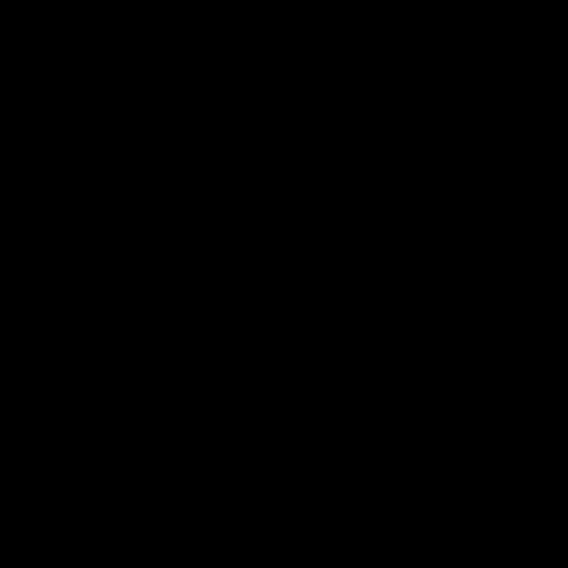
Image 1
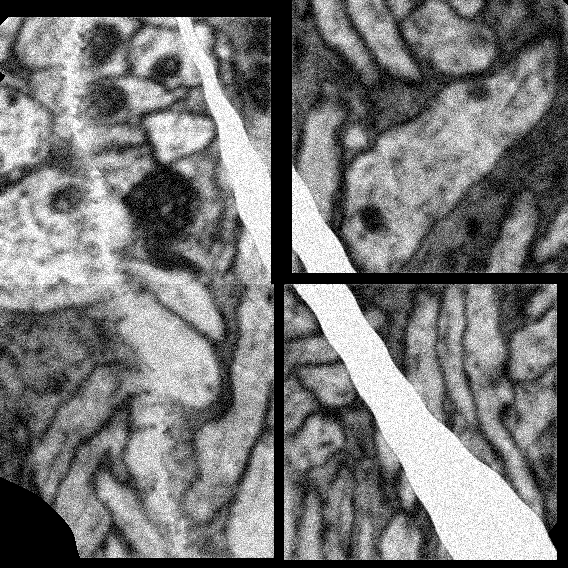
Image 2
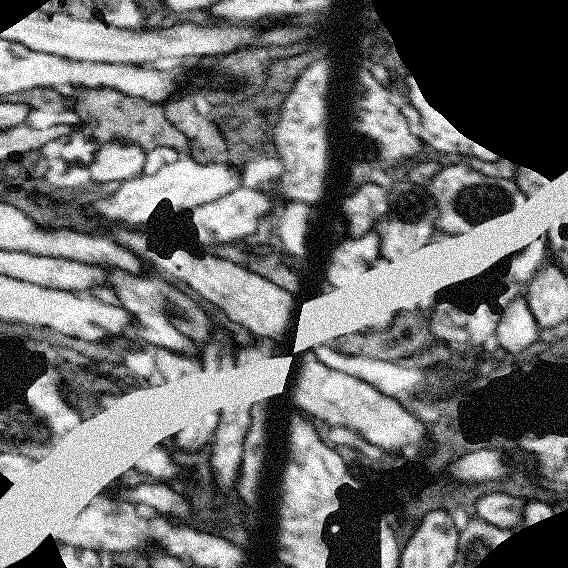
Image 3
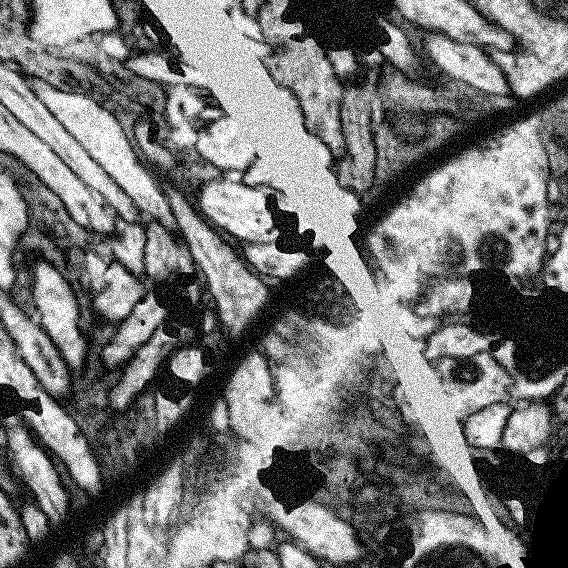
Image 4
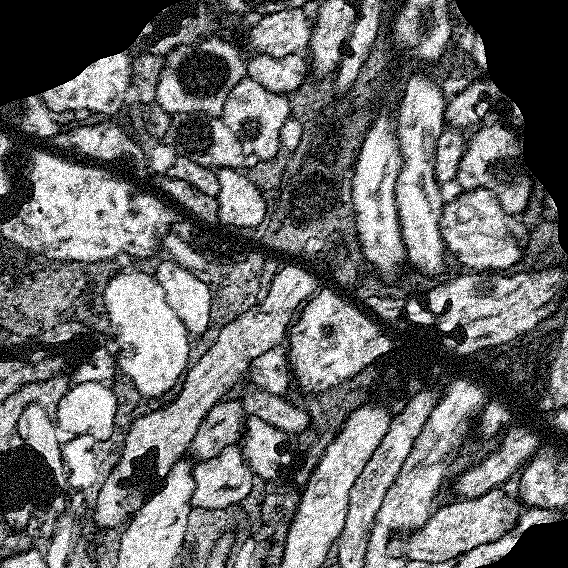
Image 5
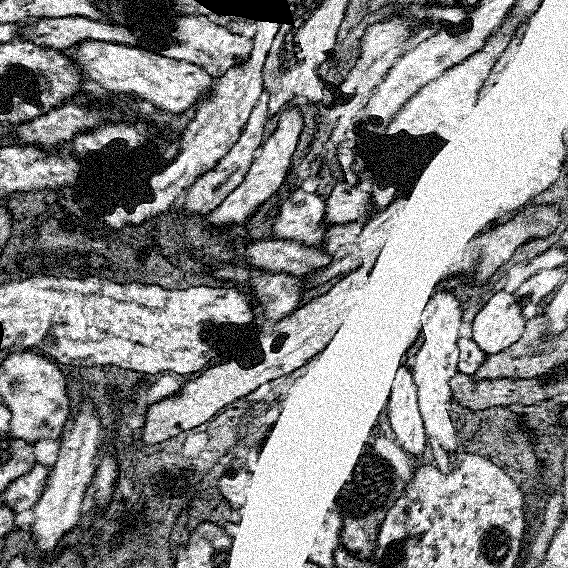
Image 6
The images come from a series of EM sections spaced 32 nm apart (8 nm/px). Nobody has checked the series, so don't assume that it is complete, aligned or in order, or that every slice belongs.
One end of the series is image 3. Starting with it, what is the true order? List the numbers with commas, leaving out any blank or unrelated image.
3, 4, 6, 2, 5

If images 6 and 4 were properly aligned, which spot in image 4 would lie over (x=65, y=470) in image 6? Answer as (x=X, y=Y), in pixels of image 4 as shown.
(x=287, y=521)

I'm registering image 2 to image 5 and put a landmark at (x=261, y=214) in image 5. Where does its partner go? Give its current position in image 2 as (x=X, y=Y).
(x=209, y=133)

